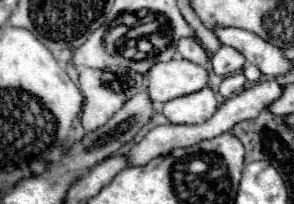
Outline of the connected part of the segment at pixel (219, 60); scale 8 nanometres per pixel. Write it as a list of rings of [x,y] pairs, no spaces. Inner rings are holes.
[[[221,47],[211,57],[211,63],[213,63],[213,71],[217,75],[233,75],[235,71],[241,71],[243,69],[245,57],[243,57],[243,53],[239,53],[233,47]]]

